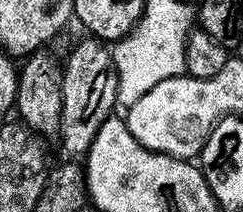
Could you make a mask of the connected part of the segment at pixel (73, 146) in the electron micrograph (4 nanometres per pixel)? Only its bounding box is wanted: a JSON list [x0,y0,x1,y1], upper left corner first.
[58,37,118,160]

